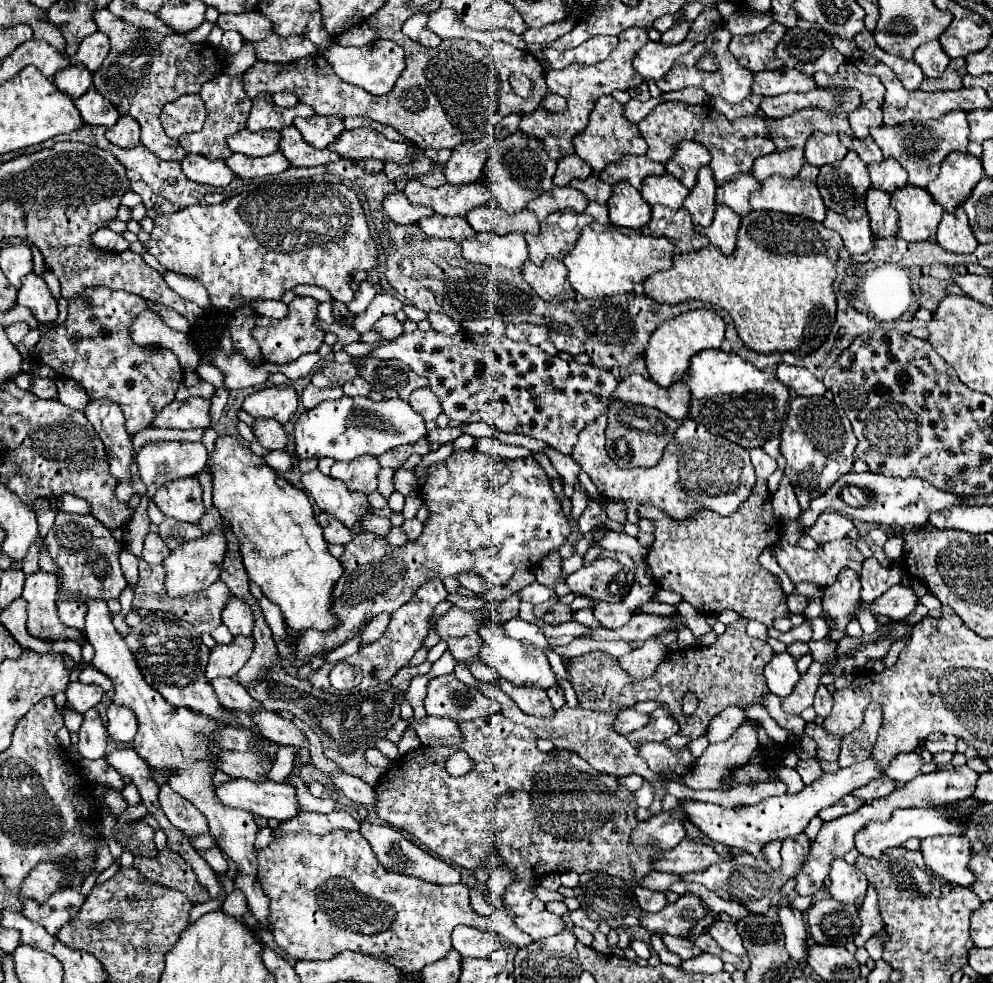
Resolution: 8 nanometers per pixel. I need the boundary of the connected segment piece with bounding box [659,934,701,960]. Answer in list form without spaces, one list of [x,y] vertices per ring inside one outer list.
[[[659,934],[659,936],[661,936],[661,940],[663,940],[663,944],[665,944],[671,952],[679,954],[683,960],[687,960],[687,958],[691,958],[691,956],[701,954],[701,950],[699,950],[699,948],[695,948],[695,946],[693,946],[693,942],[691,942],[691,940],[687,940],[687,938],[667,936],[667,934]]]

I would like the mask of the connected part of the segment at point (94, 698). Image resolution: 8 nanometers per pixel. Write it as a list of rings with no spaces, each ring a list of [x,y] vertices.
[[[73,680],[67,686],[67,702],[77,710],[79,714],[85,714],[89,708],[97,706],[103,698],[103,690],[97,684],[85,684],[81,680]]]

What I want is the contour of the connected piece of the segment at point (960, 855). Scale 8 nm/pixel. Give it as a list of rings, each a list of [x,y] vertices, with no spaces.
[[[935,836],[921,842],[921,852],[927,866],[947,882],[973,886],[977,876],[971,872],[969,862],[973,848],[965,836]]]

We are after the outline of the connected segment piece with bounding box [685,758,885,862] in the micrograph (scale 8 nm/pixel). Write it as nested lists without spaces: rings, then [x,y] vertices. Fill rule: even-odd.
[[[869,758],[865,762],[857,762],[849,768],[841,768],[835,774],[823,774],[817,782],[813,782],[811,786],[805,786],[805,790],[797,796],[773,796],[763,800],[757,806],[741,806],[741,808],[721,808],[715,804],[705,804],[705,802],[693,802],[687,800],[685,802],[685,812],[689,814],[689,820],[705,834],[709,836],[713,842],[737,848],[737,850],[745,850],[751,856],[755,856],[761,862],[767,862],[765,858],[765,846],[773,840],[785,840],[787,836],[797,836],[799,832],[805,830],[805,826],[809,824],[809,820],[813,816],[817,816],[817,812],[821,808],[827,808],[829,804],[835,804],[835,800],[843,798],[845,794],[849,794],[855,788],[865,786],[871,780],[883,778],[883,770],[879,766],[877,760]]]

